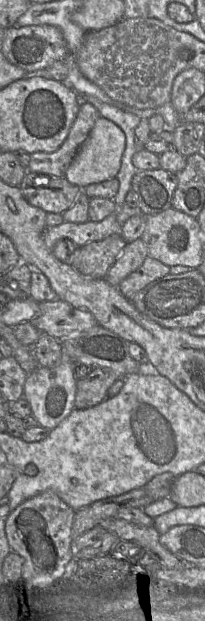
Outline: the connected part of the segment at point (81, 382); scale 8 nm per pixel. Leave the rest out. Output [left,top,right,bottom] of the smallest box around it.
[75,367,118,409]

